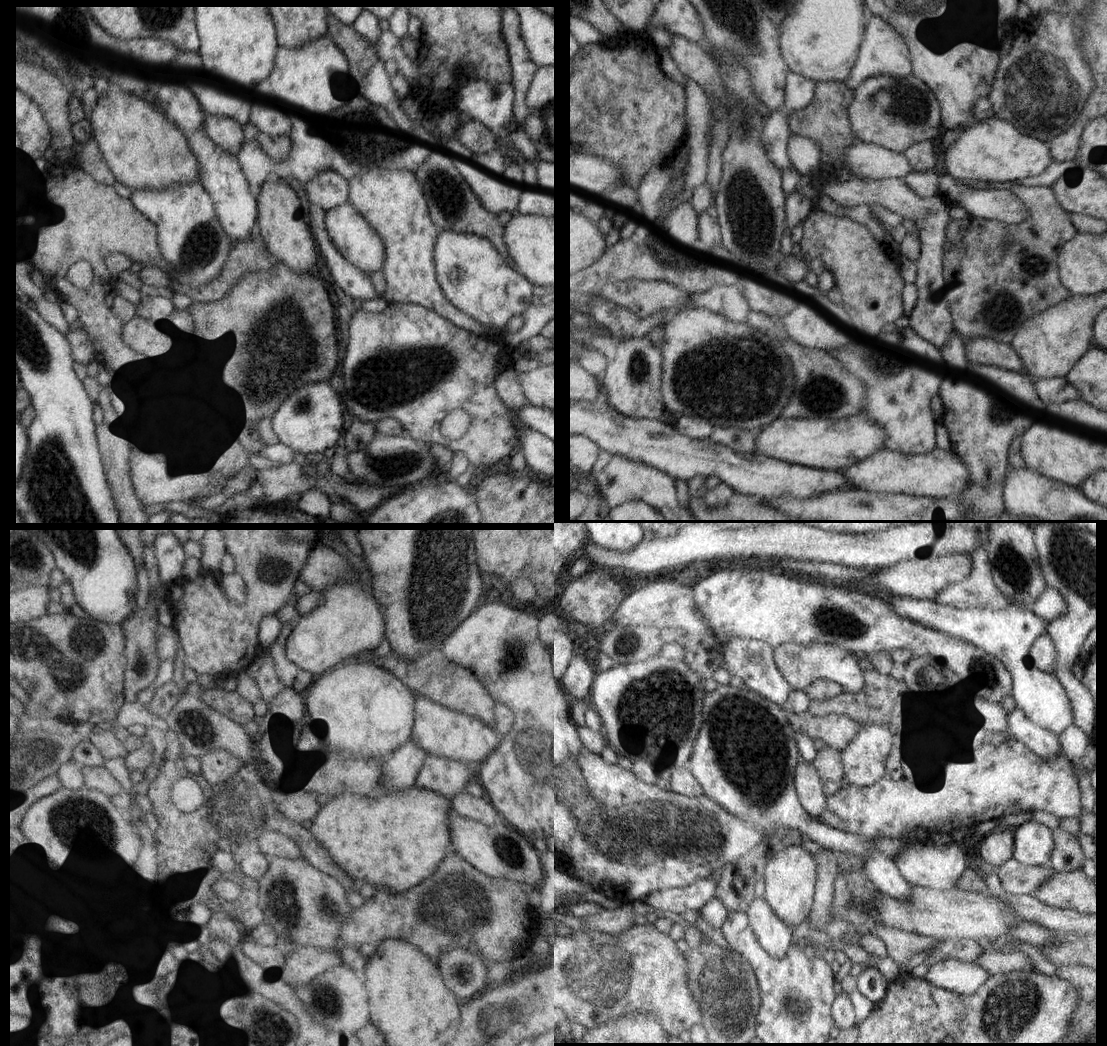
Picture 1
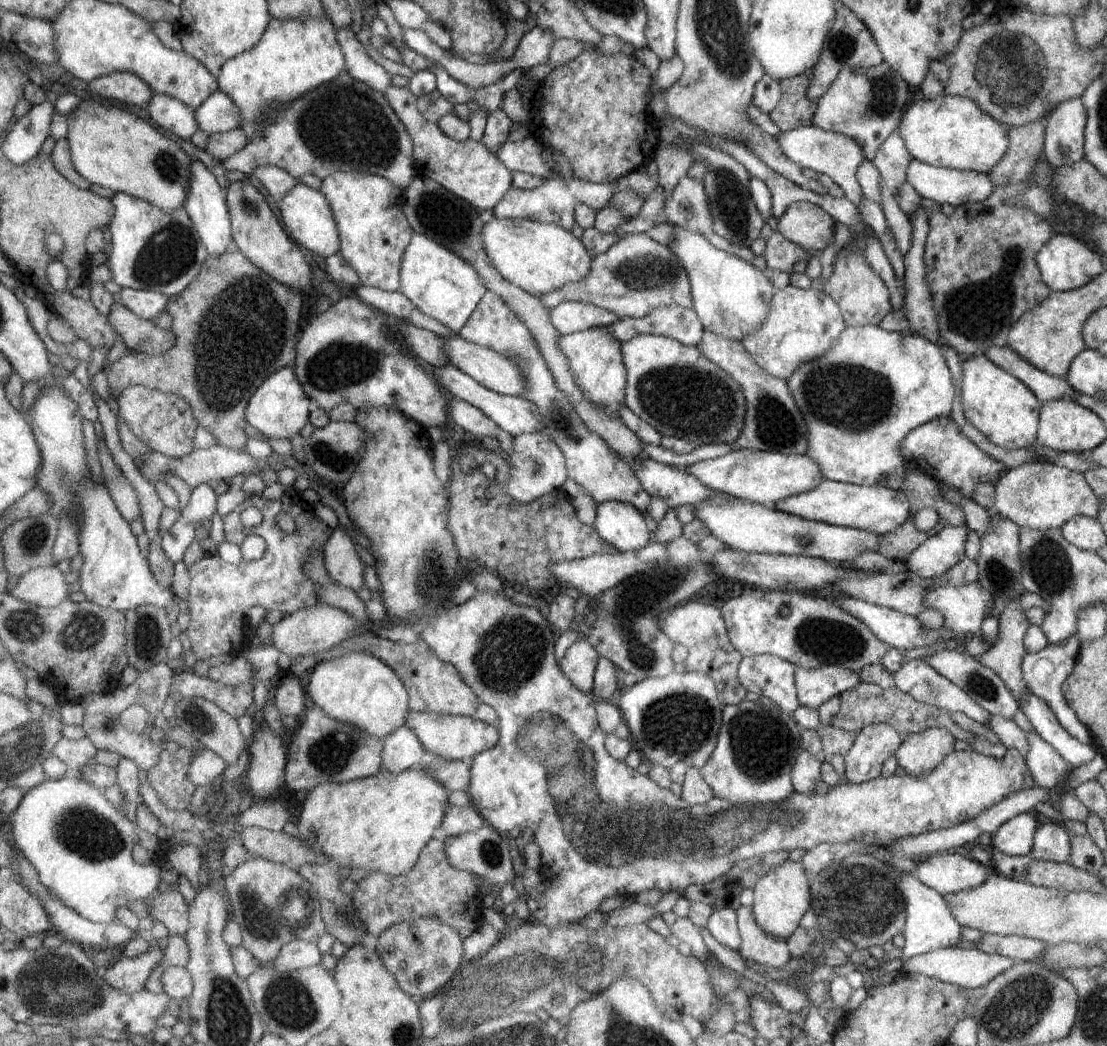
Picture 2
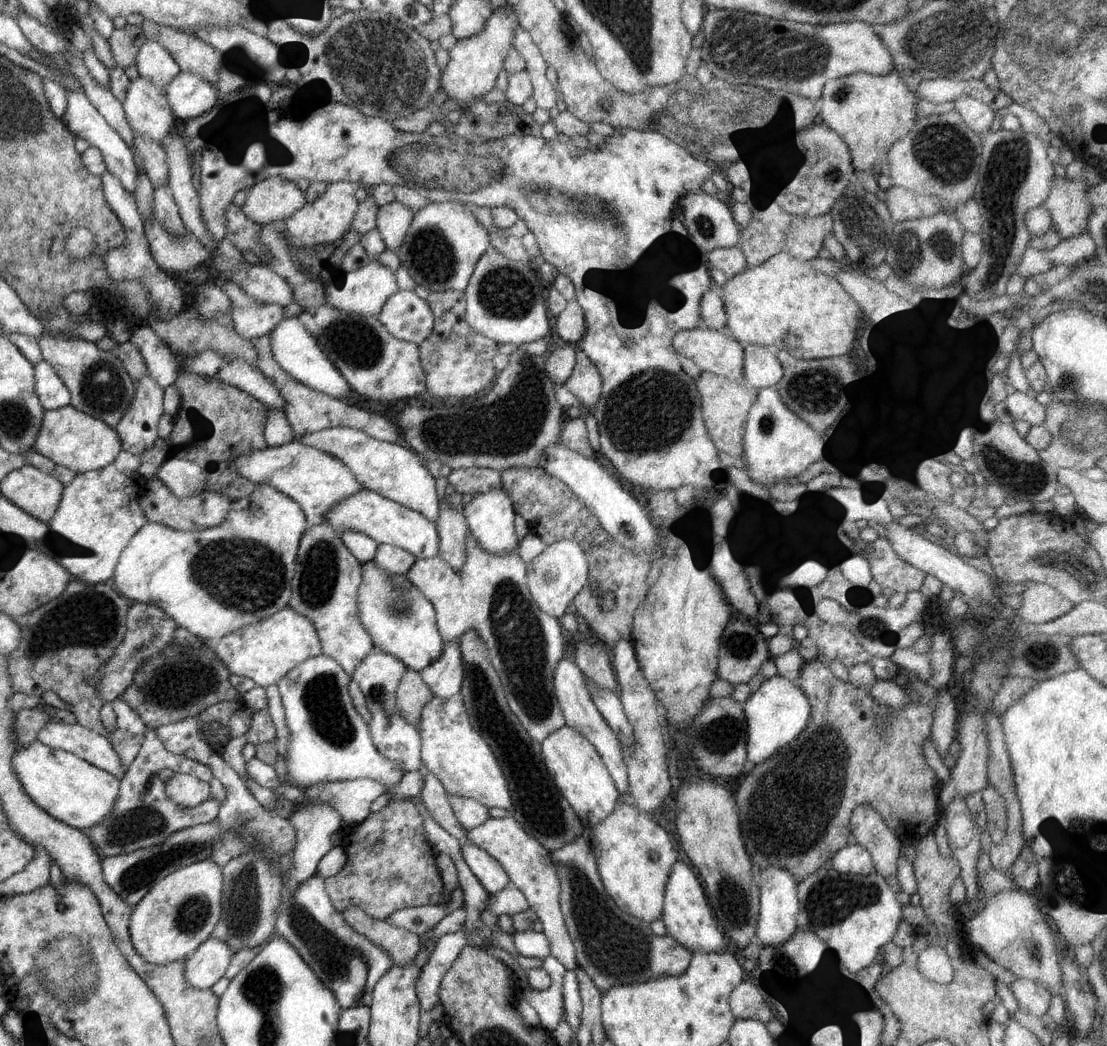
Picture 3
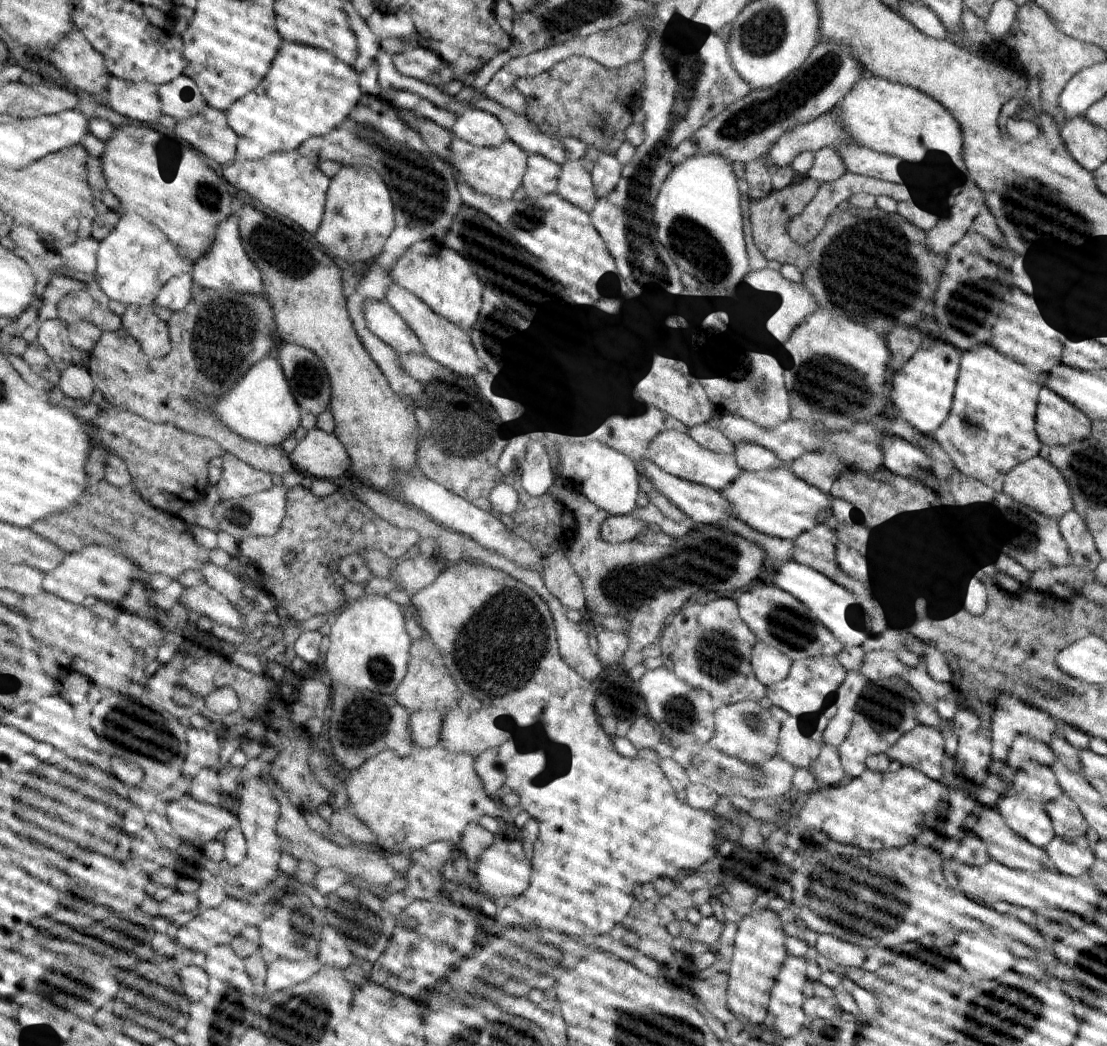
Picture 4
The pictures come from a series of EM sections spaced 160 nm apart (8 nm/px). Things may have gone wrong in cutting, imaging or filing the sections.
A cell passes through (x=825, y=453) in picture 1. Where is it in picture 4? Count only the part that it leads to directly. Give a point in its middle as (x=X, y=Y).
(x=674, y=452)

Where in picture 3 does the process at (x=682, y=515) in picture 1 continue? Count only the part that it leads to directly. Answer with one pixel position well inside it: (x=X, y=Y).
(x=488, y=593)

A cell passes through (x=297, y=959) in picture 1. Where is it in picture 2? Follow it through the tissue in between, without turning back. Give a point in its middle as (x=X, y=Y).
(x=297, y=955)

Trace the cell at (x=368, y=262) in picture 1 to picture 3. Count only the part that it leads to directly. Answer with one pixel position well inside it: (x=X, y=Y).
(x=685, y=914)

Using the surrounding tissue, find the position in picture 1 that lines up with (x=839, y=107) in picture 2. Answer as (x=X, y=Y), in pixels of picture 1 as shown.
(x=863, y=117)

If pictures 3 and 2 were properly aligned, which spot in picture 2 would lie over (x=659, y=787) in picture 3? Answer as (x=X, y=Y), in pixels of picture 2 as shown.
(x=359, y=305)

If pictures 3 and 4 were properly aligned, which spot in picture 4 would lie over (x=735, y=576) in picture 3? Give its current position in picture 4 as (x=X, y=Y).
(x=357, y=523)

